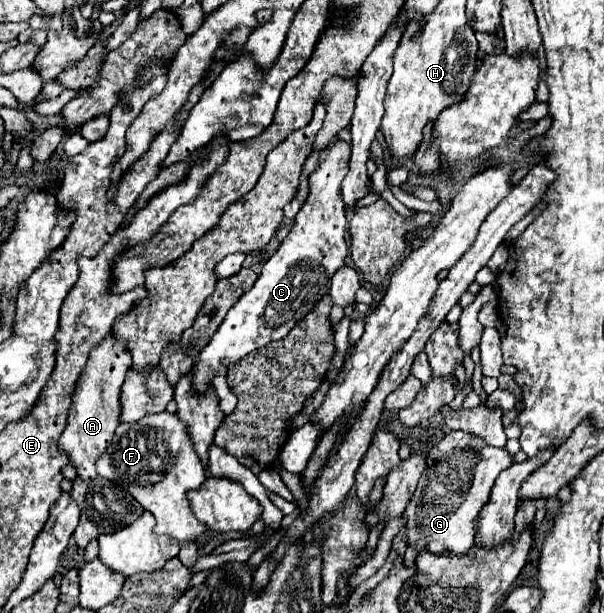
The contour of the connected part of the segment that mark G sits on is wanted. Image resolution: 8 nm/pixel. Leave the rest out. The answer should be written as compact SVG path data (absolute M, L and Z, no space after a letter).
M447 433L429 449L427 469L421 473L417 491L405 509L407 545L411 545L417 553L433 553L437 557L449 553L461 555L471 549L475 537L475 519L489 501L495 479L501 471L511 467L511 463L513 459L507 449L491 447L471 433Z

